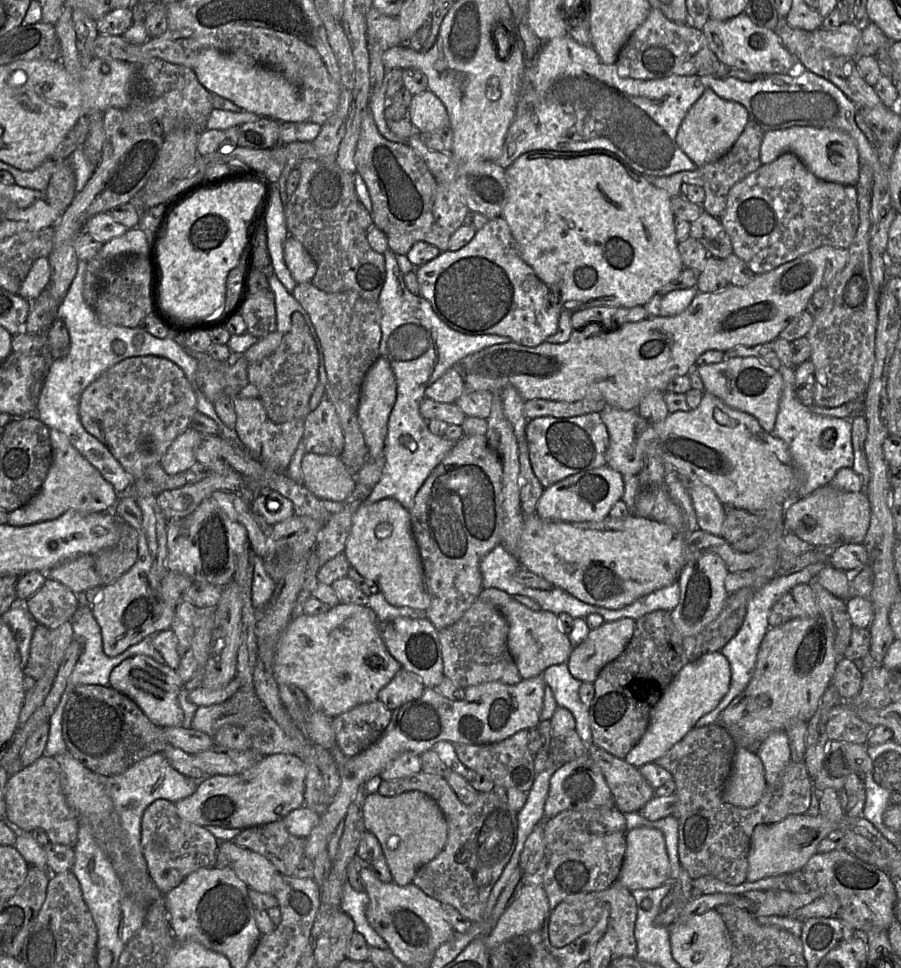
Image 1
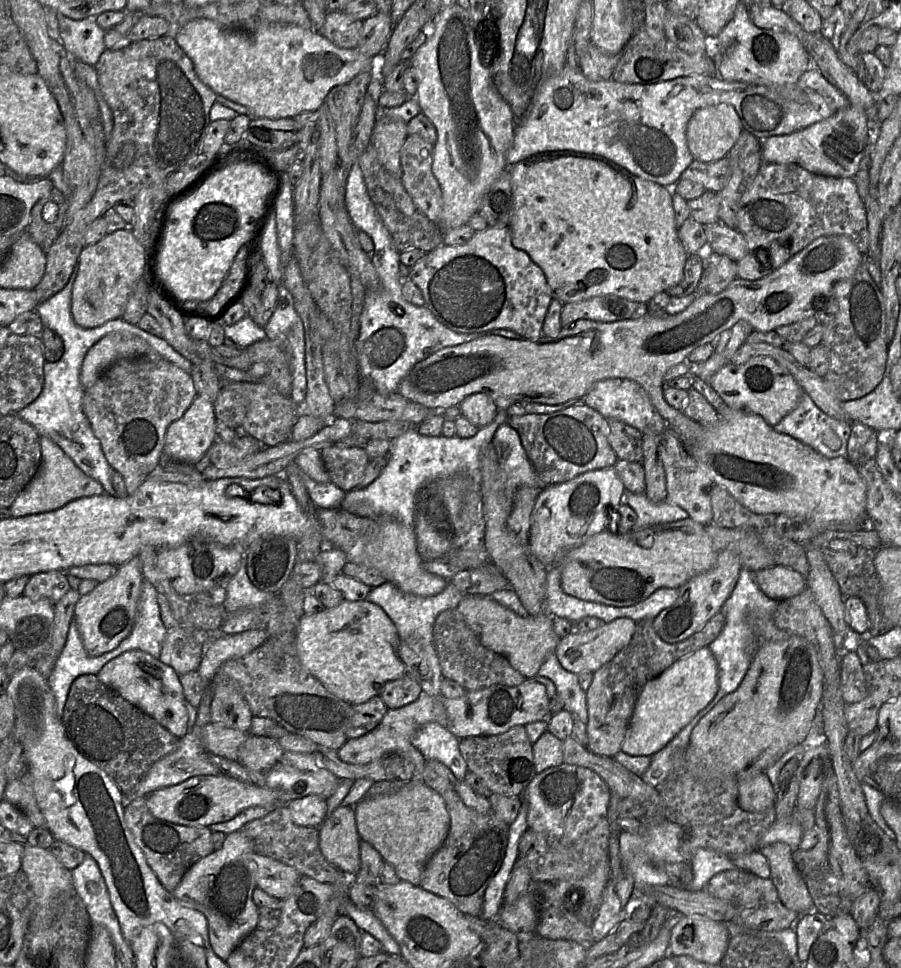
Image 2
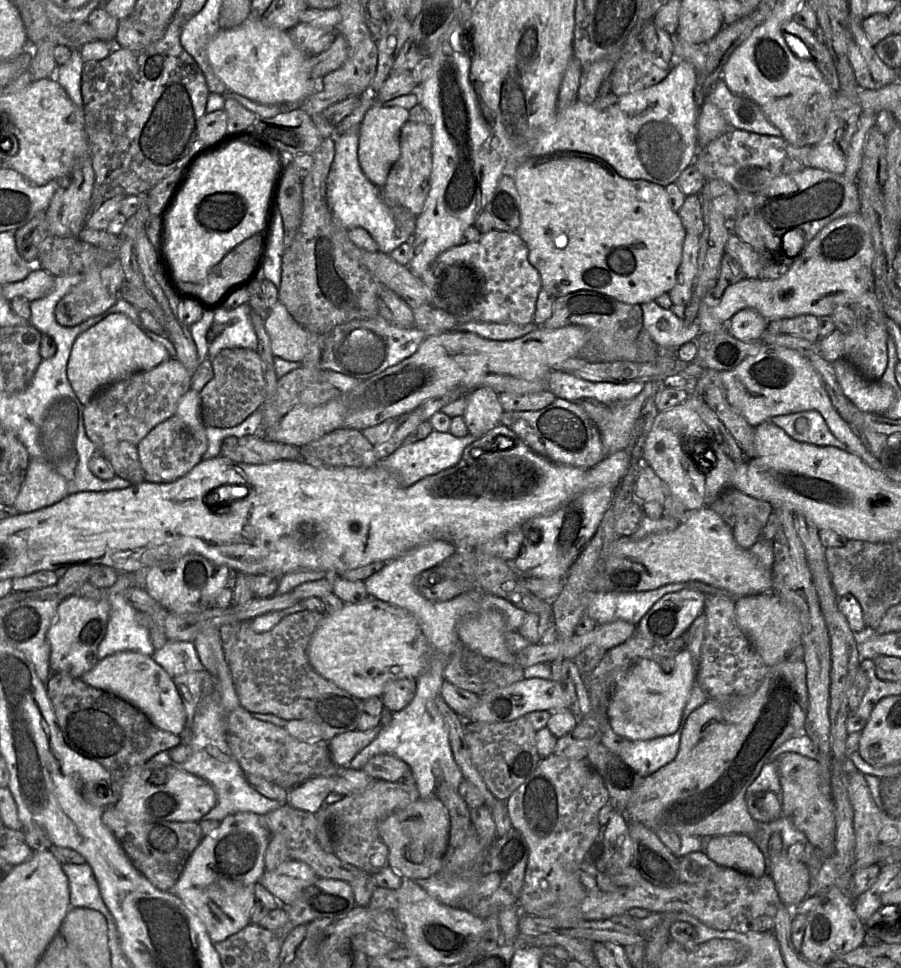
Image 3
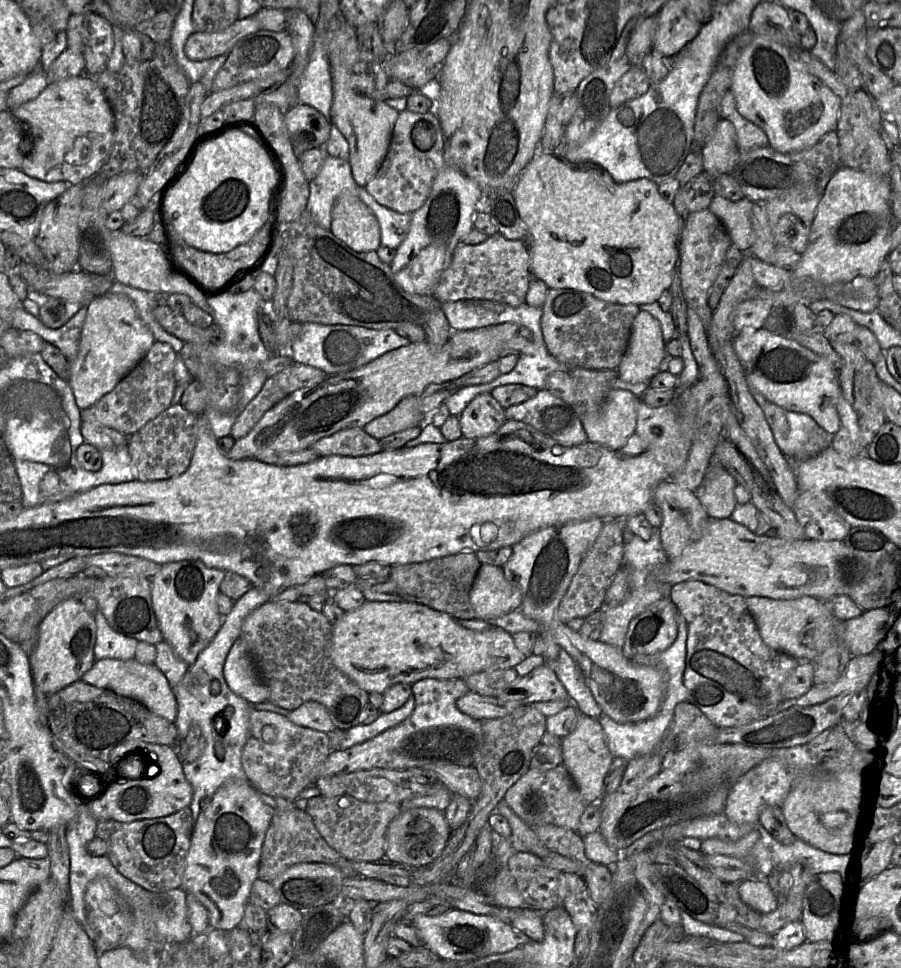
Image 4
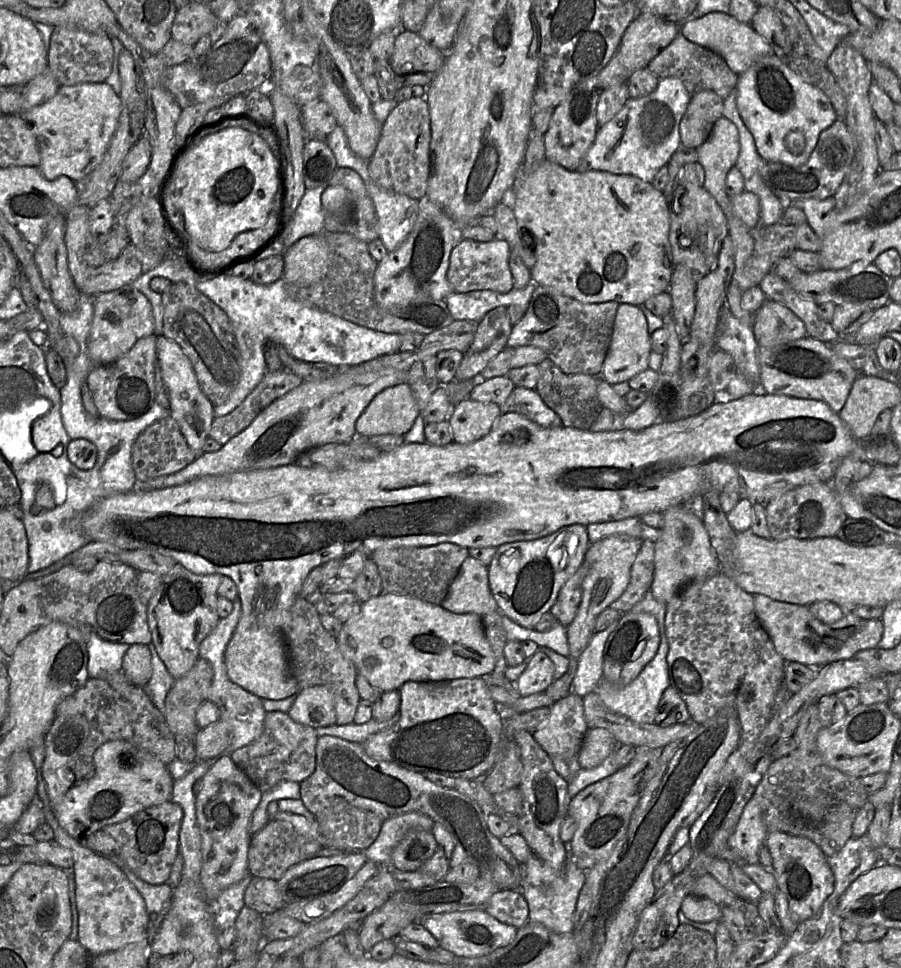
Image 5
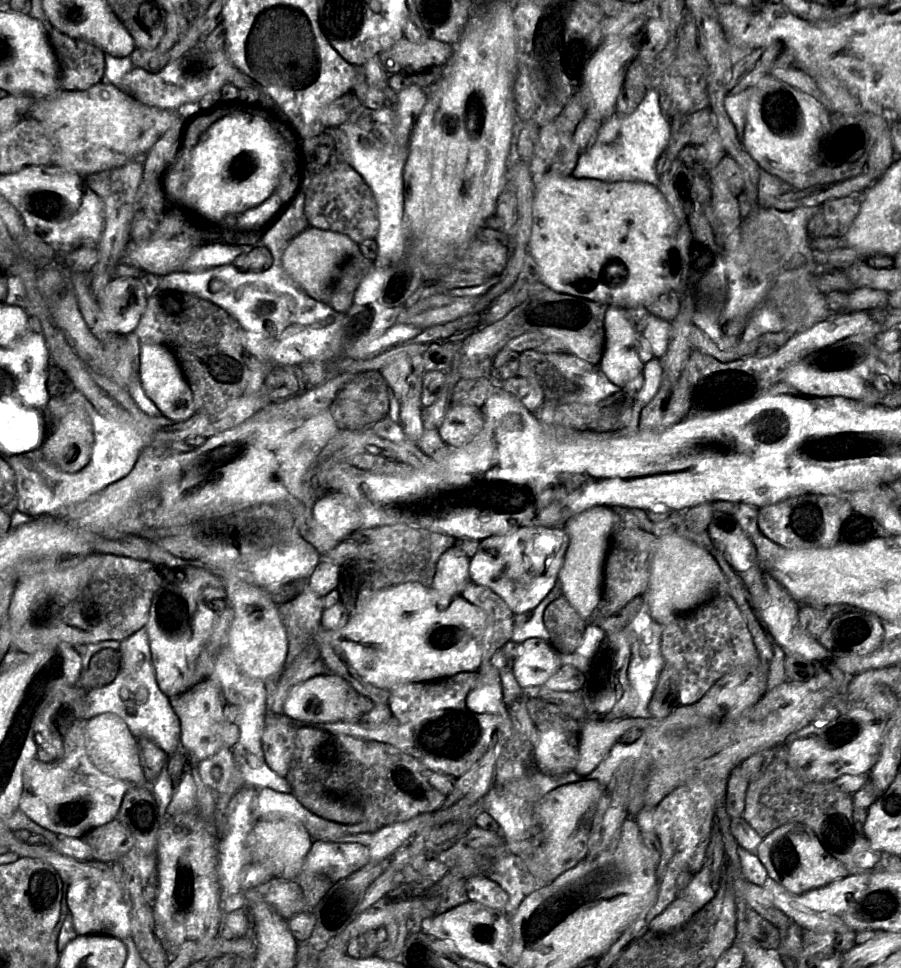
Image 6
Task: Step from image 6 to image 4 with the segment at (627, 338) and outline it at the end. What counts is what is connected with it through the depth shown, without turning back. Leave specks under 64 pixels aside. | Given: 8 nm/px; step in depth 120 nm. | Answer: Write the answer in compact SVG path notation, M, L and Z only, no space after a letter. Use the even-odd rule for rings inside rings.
M640 310L632 324L627 350L616 368L617 377L629 383L648 382L658 373L664 355L659 322Z

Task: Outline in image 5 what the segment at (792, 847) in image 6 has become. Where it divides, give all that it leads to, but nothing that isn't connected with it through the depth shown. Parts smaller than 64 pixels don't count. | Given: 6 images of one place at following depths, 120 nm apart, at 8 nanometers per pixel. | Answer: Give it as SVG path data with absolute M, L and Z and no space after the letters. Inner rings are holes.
M770 831L765 844L772 858L776 885L787 897L798 924L814 917L834 891L835 878L822 850L810 839L787 832Z

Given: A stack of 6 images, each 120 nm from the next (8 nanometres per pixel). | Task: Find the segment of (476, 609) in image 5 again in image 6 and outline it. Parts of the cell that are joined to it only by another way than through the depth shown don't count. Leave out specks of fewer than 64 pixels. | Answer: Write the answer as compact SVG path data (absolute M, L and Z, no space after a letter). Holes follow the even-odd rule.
M456 547L447 549L439 558L432 587L442 598L461 595L471 581L470 558Z

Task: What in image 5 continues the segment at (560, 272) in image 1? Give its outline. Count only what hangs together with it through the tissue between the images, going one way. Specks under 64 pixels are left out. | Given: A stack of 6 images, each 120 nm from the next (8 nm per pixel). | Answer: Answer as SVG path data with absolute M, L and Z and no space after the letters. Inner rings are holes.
M545 158L545 160L542 162L542 164L534 171L532 172L525 180L517 180L517 175L515 177L514 183L513 183L513 189L515 192L515 205L514 205L514 214L517 218L517 221L522 228L523 231L527 231L529 234L531 234L534 238L534 253L536 256L536 263L531 269L531 277L532 281L537 284L537 286L548 286L551 288L556 289L560 293L574 298L582 303L604 303L604 302L610 302L615 301L618 303L628 303L631 305L639 306L641 304L644 304L649 298L652 298L653 296L664 292L669 289L670 282L671 282L671 275L672 270L674 270L673 266L673 259L672 259L672 252L671 252L671 246L669 242L669 233L670 233L670 213L668 209L668 205L666 202L666 198L663 194L663 192L655 189L652 186L652 183L645 182L641 180L640 178L633 176L633 175L618 175L618 174L612 174L606 171L598 171L598 170L588 170L588 171L579 171L579 170L568 170L561 165L554 163L548 159Z

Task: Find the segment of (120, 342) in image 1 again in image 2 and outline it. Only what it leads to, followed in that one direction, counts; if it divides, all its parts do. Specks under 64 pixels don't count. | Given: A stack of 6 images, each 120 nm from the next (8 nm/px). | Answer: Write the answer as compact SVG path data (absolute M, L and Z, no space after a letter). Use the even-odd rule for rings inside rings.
M78 262L75 264L69 281L62 290L38 304L36 312L40 316L44 327L55 331L64 344L64 354L56 362L44 363L44 384L39 396L28 406L18 411L21 419L30 423L41 435L53 440L74 461L74 463L90 478L99 482L104 494L114 496L111 476L114 469L108 463L101 446L100 440L94 435L90 423L83 411L83 397L85 389L80 382L80 371L83 360L88 350L101 338L110 333L133 335L144 339L164 359L179 366L190 373L193 364L182 354L177 352L164 338L154 336L140 328L126 322L123 318L107 321L95 328L82 328L78 326L71 315L71 296L74 282L79 270Z

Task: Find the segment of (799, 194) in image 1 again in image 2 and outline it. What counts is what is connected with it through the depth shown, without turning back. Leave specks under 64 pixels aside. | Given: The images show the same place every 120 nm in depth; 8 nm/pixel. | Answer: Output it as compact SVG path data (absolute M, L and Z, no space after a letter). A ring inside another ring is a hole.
M764 163L740 199L737 218L737 230L744 236L750 253L765 250L772 270L780 268L822 236L845 235L853 241L862 254L868 253L869 231L866 208L853 178L815 174L794 163Z

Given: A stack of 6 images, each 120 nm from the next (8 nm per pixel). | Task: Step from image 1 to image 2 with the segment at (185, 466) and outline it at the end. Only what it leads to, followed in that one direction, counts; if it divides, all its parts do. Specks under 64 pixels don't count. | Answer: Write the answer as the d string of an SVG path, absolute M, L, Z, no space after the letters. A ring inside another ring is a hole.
M198 394L183 416L167 428L165 455L177 463L194 466L212 447L215 428L213 403Z

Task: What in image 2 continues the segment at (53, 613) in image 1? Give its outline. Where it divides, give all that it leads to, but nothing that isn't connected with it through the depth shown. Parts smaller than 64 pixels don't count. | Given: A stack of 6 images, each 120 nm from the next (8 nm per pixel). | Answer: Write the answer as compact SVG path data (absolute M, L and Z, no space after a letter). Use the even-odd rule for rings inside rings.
M48 571L31 575L22 595L32 600L47 598L56 603L70 588L65 572Z

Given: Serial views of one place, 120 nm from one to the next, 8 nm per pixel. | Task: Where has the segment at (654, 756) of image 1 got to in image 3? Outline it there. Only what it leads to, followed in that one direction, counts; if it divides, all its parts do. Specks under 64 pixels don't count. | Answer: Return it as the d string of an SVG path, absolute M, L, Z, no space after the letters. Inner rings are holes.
M690 651L677 654L671 672L664 672L661 667L649 659L641 659L631 666L615 685L607 715L614 732L627 740L650 740L674 734L680 727L683 710L689 700L692 687L696 681L697 664L694 663Z

